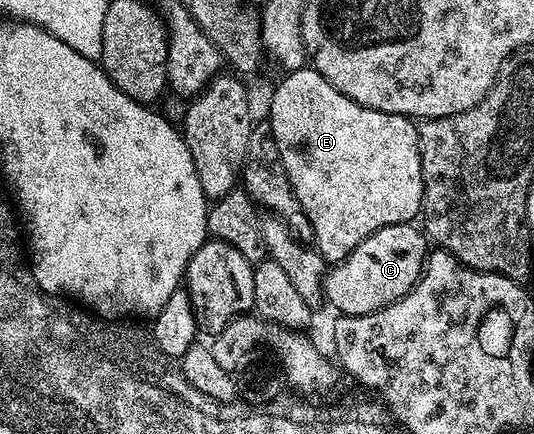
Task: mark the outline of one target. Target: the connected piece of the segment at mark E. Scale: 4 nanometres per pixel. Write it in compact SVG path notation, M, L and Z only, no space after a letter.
M311 66L299 67L297 71L289 71L283 77L285 79L272 91L272 100L268 103L266 120L272 127L274 141L278 145L278 153L282 157L282 165L286 169L286 177L294 189L296 200L300 202L300 211L308 218L308 223L312 226L312 235L316 238L314 240L316 250L324 258L325 264L341 263L349 253L358 249L358 245L362 245L362 241L366 241L366 237L378 233L378 229L395 223L413 222L421 214L424 206L424 182L422 181L422 161L420 160L420 132L417 124L407 115L366 109L350 97L338 93L338 89L334 89L334 85L330 85L330 81L326 81L326 77L322 77Z

